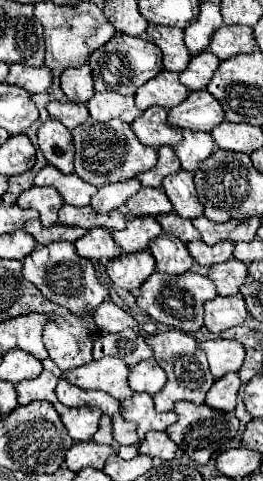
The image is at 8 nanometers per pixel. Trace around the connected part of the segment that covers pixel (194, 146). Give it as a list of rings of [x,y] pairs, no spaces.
[[[183,131],[183,141],[177,143],[173,149],[181,161],[181,167],[189,173],[195,173],[199,169],[199,161],[207,159],[213,153],[213,137],[203,131]]]

